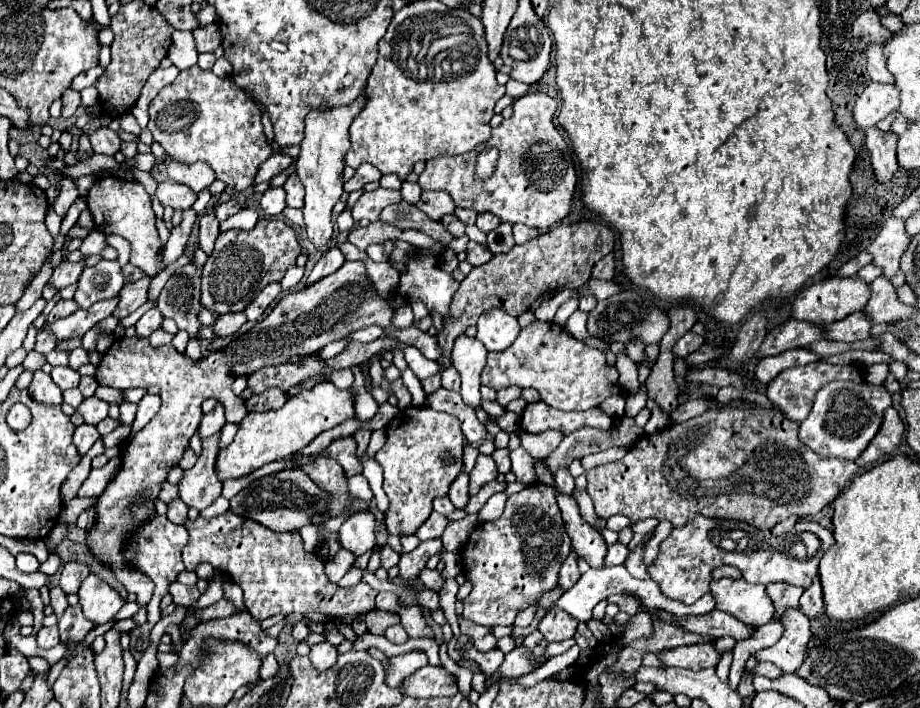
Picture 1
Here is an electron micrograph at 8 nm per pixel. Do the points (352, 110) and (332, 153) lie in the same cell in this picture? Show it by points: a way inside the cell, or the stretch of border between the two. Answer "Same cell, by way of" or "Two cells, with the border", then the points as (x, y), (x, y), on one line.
Same cell, by way of (337, 146)

